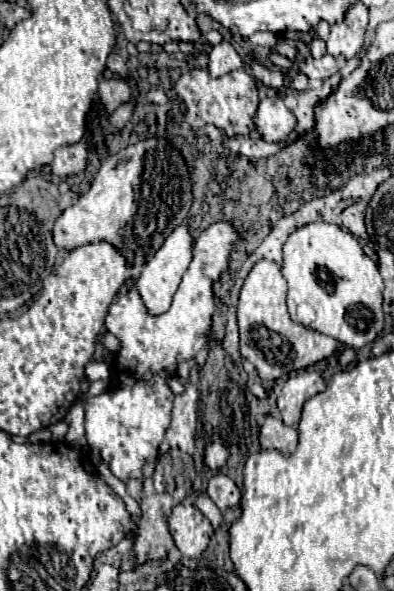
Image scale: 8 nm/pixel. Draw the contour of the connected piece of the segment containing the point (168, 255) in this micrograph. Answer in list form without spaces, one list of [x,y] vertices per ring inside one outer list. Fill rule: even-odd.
[[[179,225],[161,245],[161,249],[153,255],[153,259],[149,263],[145,263],[145,269],[141,271],[135,287],[139,291],[139,295],[143,297],[149,313],[159,315],[165,313],[171,307],[171,297],[177,291],[183,273],[187,271],[189,263],[193,259],[193,239],[189,233],[189,225]]]

